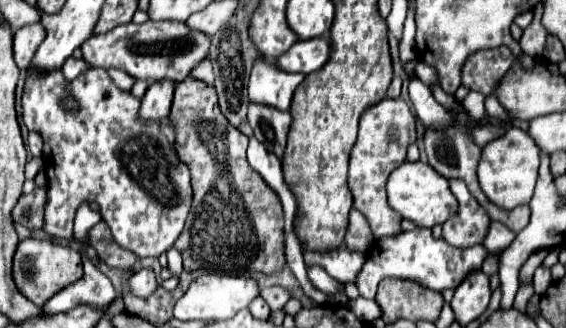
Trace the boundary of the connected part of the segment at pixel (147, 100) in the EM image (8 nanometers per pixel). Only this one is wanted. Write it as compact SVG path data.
M168 81L150 85L146 95L142 97L138 119L144 123L166 119L170 113L170 105L172 105L172 93L174 93L174 85L170 85Z

